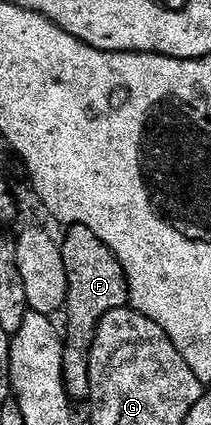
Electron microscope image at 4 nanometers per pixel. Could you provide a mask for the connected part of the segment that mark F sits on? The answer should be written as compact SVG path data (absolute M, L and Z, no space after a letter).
M71 224L65 229L65 232L66 237L61 237L60 240L62 257L64 258L64 270L68 274L68 294L66 295L66 306L64 309L66 332L64 328L62 377L64 378L66 394L71 401L78 402L78 400L82 400L82 402L86 402L90 398L90 351L94 345L96 330L100 326L104 314L129 305L130 291L128 290L126 275L116 258L116 254L112 250L108 250L108 246L104 246L104 242L100 242L100 238L96 238L96 234L92 234L92 230L88 230L88 226Z

